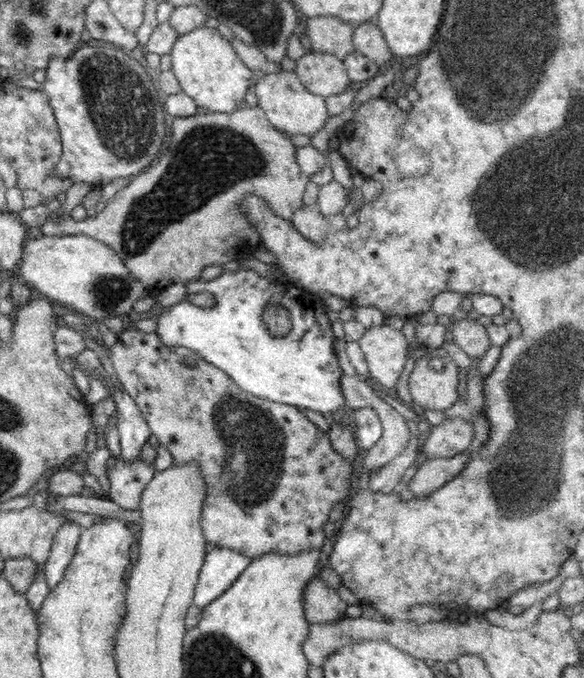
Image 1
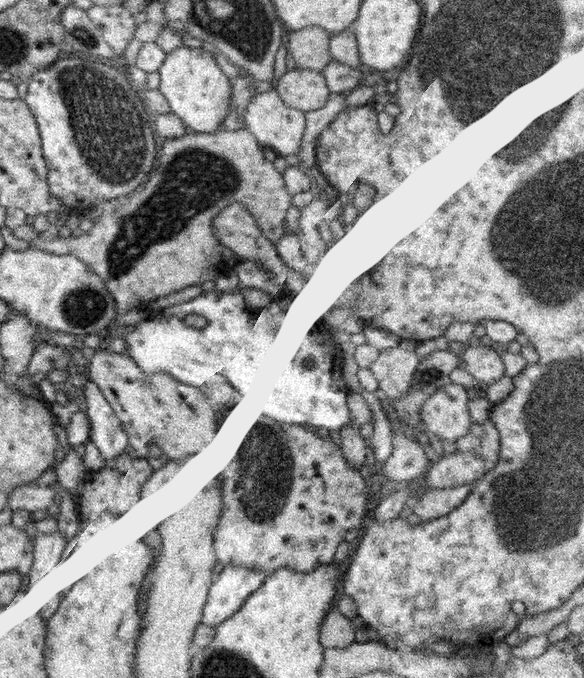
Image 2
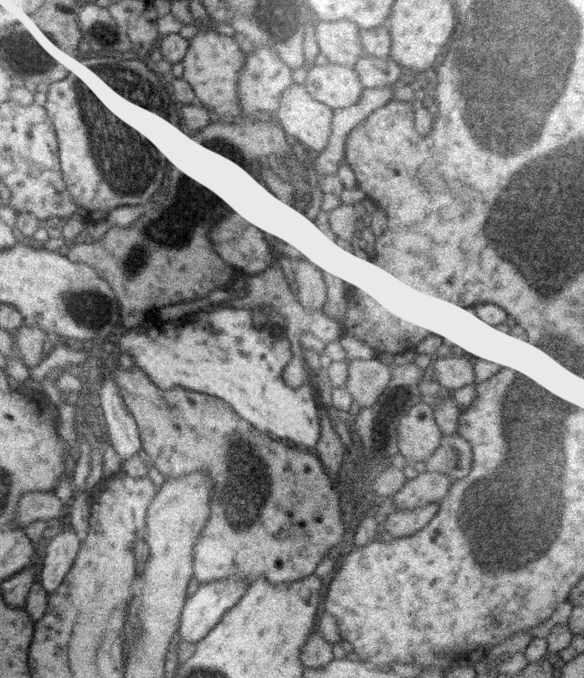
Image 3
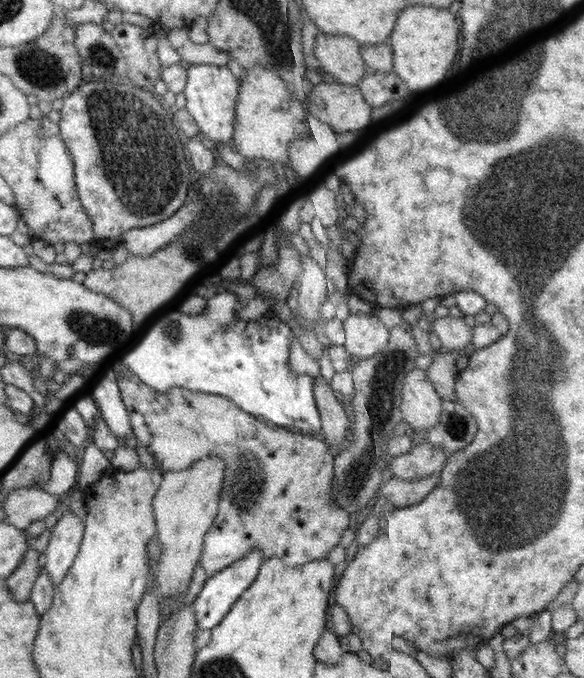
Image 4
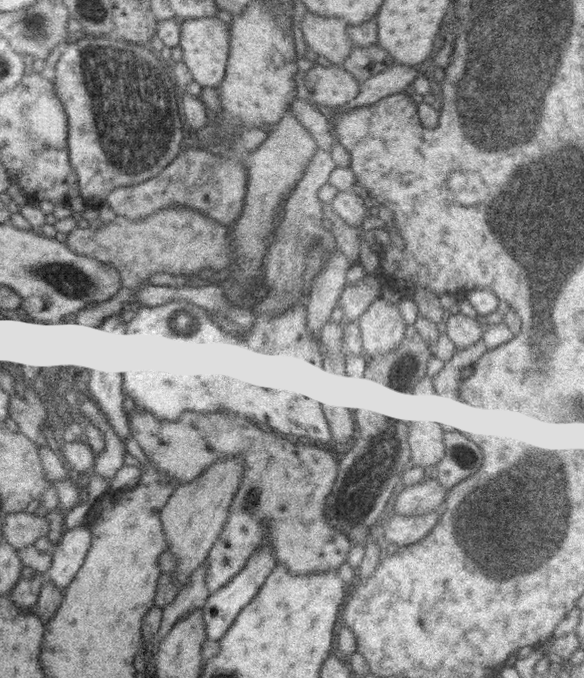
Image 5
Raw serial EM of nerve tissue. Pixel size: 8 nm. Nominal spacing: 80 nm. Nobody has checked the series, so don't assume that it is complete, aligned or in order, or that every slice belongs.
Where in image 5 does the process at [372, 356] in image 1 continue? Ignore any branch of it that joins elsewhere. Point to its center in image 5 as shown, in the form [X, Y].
[383, 325]

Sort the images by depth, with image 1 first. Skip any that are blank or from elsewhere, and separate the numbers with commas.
1, 2, 3, 4, 5

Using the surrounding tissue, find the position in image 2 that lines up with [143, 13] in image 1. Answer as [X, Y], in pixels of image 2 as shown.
[129, 29]

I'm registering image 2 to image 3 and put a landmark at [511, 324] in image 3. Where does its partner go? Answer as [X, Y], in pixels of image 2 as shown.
[520, 340]

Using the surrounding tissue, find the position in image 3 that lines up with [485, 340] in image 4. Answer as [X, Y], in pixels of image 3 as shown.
[486, 373]

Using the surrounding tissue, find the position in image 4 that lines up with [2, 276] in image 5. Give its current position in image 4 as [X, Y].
[13, 317]

